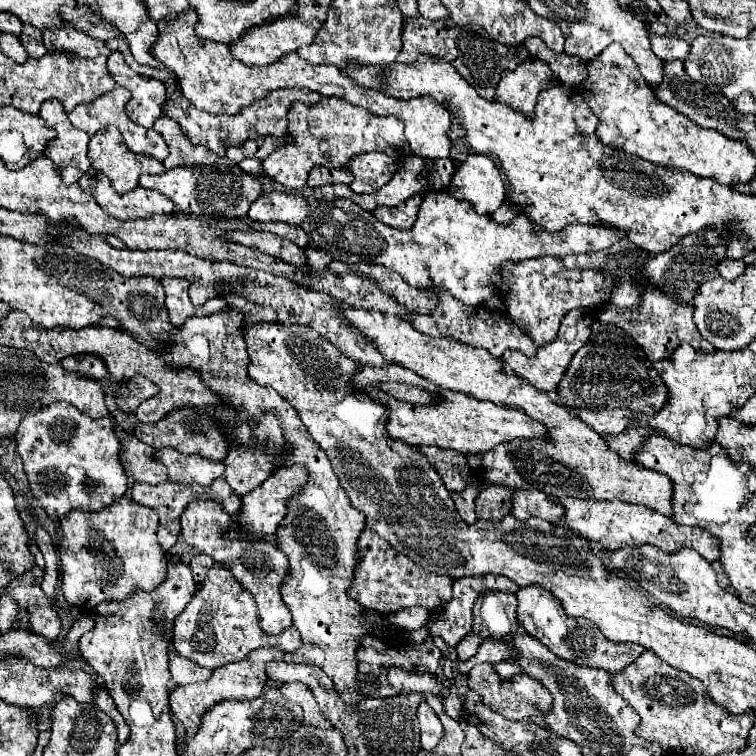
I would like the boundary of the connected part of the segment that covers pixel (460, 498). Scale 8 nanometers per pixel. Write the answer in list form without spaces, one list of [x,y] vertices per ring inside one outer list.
[[[468,487],[462,493],[452,493],[452,501],[456,503],[456,509],[464,523],[476,523],[476,513],[474,513],[474,497],[478,495],[478,487]]]

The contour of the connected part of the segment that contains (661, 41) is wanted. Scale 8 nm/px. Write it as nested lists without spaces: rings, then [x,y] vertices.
[[[646,23],[646,31],[652,43],[652,51],[658,59],[662,61],[674,61],[674,59],[684,59],[688,55],[688,43],[680,37],[668,37],[668,35],[656,35],[650,31],[650,25]]]

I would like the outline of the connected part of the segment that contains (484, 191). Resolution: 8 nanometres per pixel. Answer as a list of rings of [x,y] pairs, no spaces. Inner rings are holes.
[[[470,155],[460,165],[448,193],[466,199],[480,215],[492,215],[506,199],[500,173],[486,155]]]

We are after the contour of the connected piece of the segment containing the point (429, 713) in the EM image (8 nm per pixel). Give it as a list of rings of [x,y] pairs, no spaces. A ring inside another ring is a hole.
[[[420,703],[418,705],[418,723],[420,723],[420,743],[422,743],[422,749],[426,751],[432,751],[438,741],[442,739],[444,735],[444,727],[440,723],[440,719],[436,717],[436,713],[430,709],[428,703]]]

